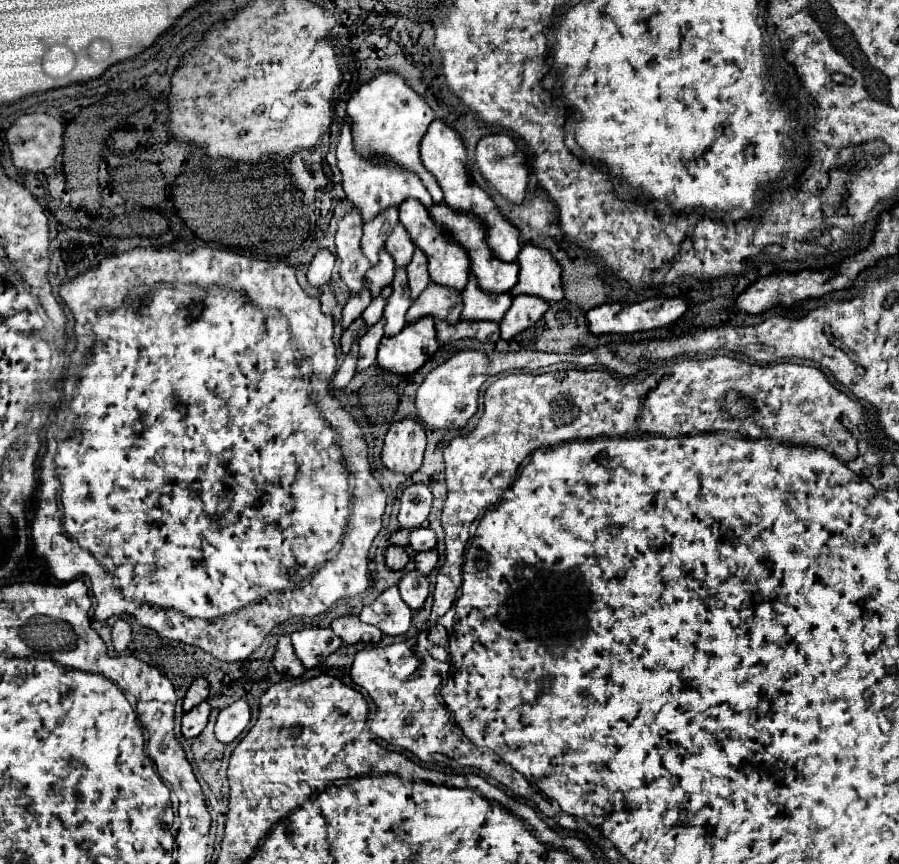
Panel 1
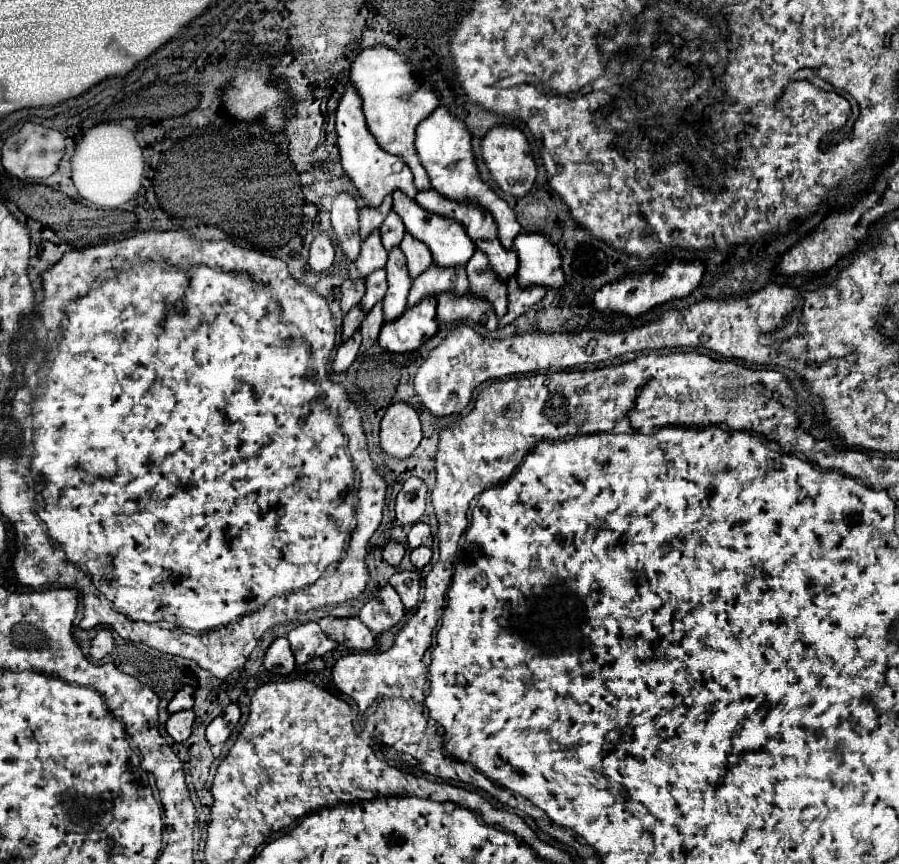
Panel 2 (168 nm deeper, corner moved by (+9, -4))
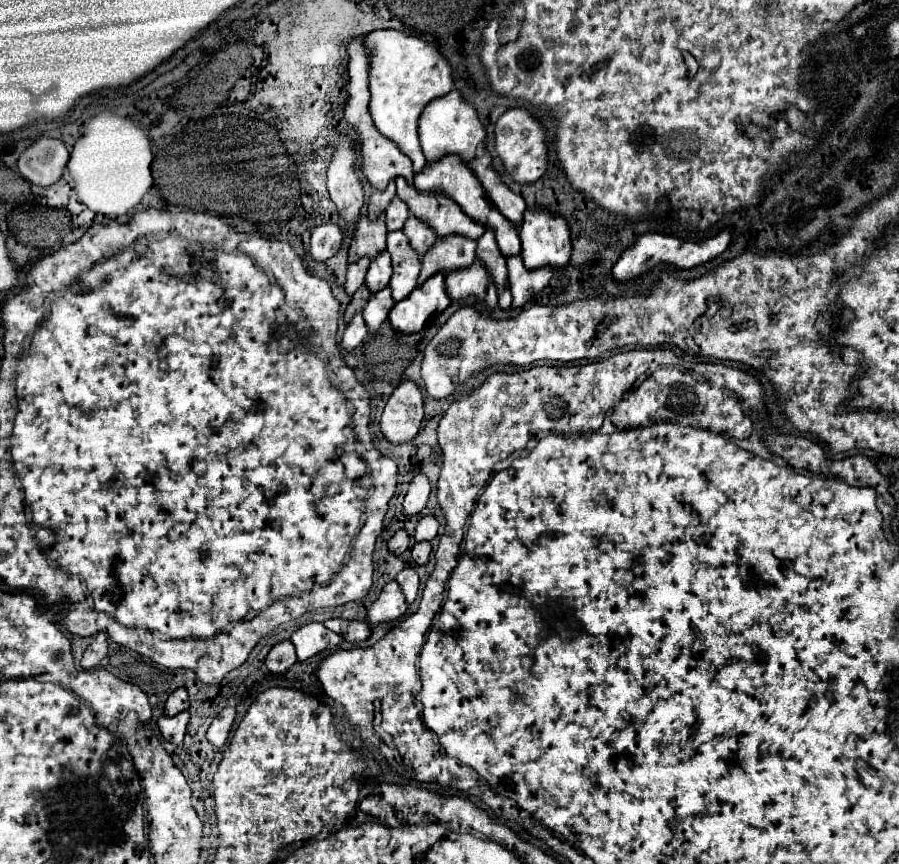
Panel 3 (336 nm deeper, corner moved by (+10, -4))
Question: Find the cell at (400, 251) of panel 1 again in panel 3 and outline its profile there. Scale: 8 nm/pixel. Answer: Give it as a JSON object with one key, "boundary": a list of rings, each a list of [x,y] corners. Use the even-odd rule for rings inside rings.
{"boundary":[[[395,197],[385,211],[385,217],[387,217],[387,231],[399,231],[403,229],[403,223],[409,217],[409,209],[401,199]]]}

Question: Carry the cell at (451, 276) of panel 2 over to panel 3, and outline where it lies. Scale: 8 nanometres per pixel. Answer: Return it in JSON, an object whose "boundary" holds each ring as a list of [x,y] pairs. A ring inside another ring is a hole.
{"boundary":[[[451,235],[447,239],[439,239],[431,251],[423,257],[423,269],[419,275],[419,285],[425,283],[435,273],[451,273],[463,267],[469,267],[475,261],[477,241],[465,239],[461,235]]]}

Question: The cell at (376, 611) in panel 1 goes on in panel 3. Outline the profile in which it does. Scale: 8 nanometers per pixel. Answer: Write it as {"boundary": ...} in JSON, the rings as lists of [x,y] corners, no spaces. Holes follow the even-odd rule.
{"boundary":[[[389,581],[383,587],[377,601],[369,607],[367,623],[377,625],[377,623],[387,623],[387,621],[397,621],[405,615],[405,611],[407,611],[407,603],[397,581]]]}

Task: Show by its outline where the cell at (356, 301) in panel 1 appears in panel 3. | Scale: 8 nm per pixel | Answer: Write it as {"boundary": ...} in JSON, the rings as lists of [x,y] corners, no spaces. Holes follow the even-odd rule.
{"boundary":[[[359,259],[357,263],[351,263],[347,269],[347,281],[345,281],[345,291],[351,297],[363,283],[365,283],[365,275],[367,275],[367,267],[369,267],[369,259]]]}

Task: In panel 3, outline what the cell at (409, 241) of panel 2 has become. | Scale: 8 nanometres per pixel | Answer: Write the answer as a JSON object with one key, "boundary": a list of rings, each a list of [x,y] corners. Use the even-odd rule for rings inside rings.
{"boundary":[[[415,217],[407,219],[407,223],[403,227],[403,233],[407,235],[413,251],[419,253],[419,257],[423,257],[435,245],[435,241],[437,241],[435,233],[423,221],[419,221]]]}

